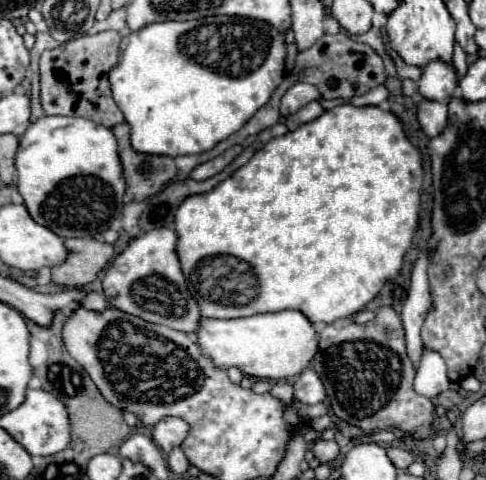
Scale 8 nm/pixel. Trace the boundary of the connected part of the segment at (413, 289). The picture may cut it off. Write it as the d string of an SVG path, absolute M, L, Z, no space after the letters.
M422 250L410 276L410 290L408 298L402 306L400 318L406 330L406 346L408 346L408 356L414 366L418 366L424 344L420 338L422 324L432 310L432 294L430 294L430 284L428 284L428 250Z

